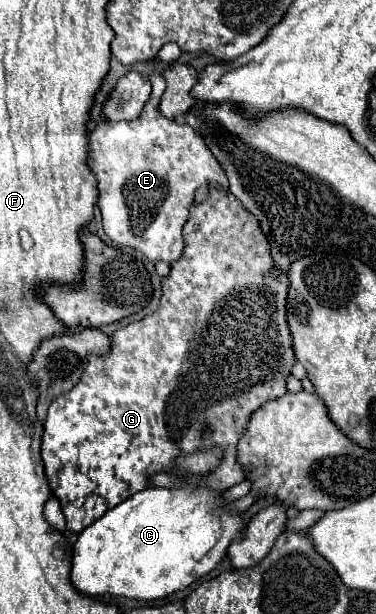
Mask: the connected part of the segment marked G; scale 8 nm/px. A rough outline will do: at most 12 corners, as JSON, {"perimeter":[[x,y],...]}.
{"perimeter":[[231,192],[151,316],[55,398],[71,532],[237,442],[297,362],[289,276]]}

